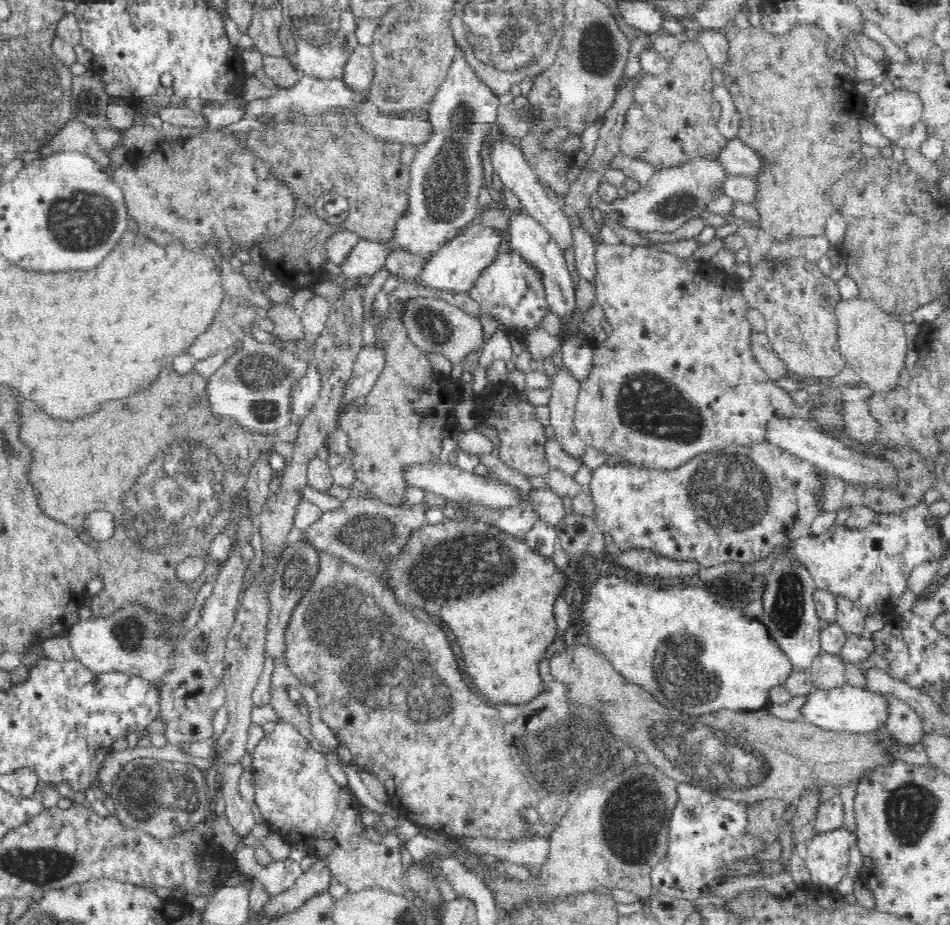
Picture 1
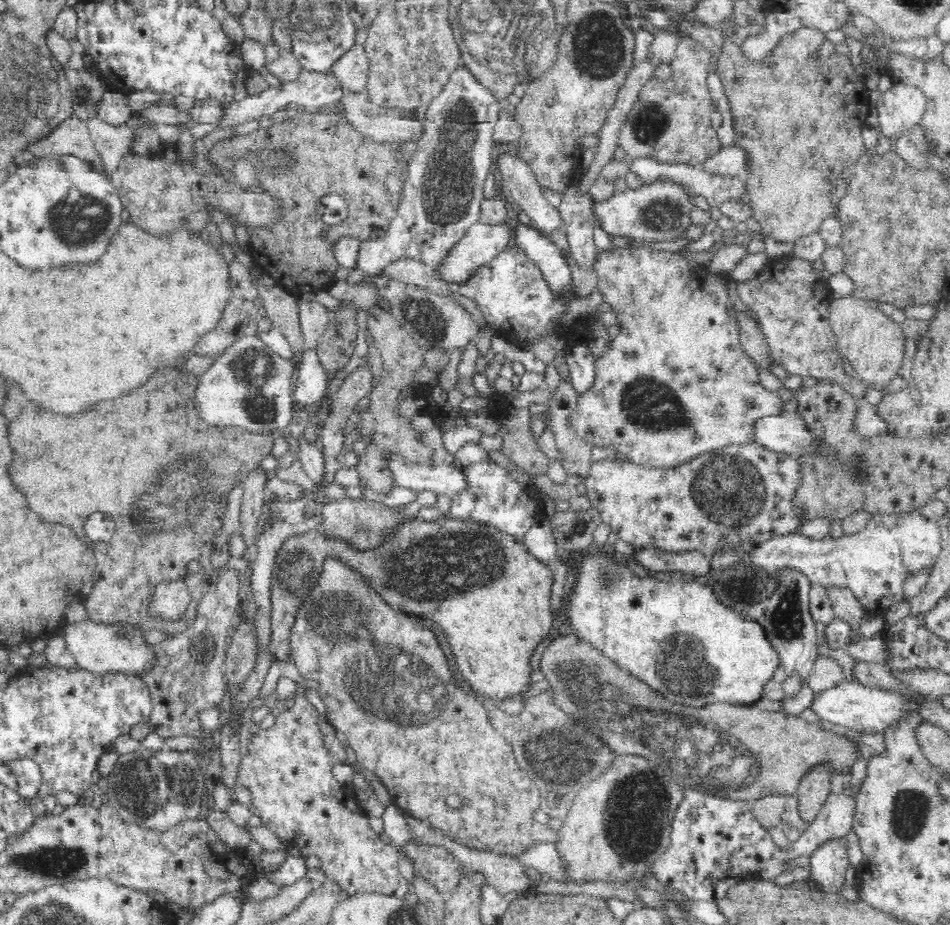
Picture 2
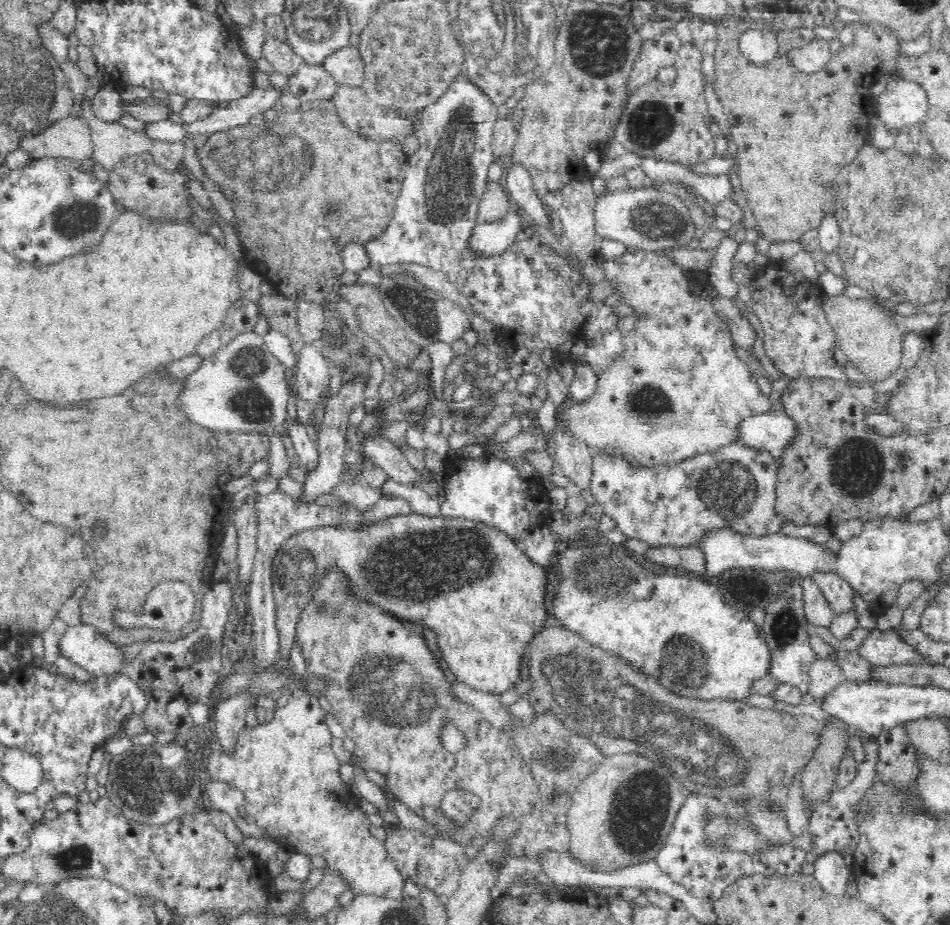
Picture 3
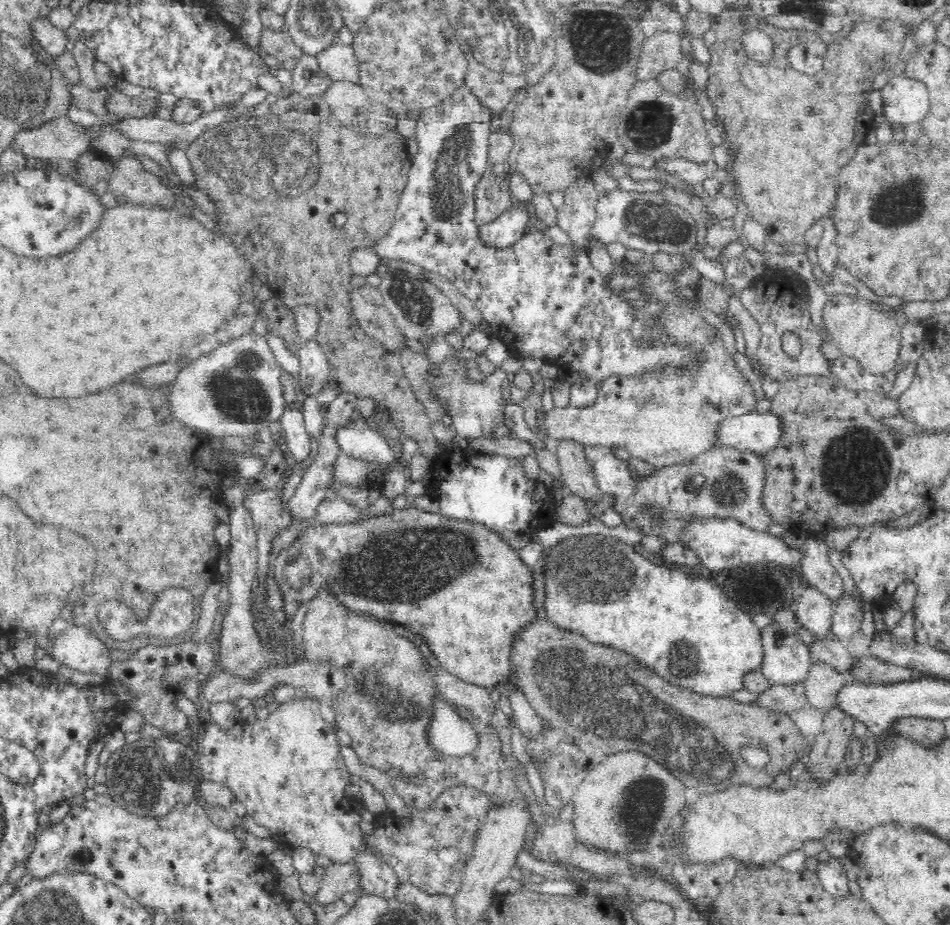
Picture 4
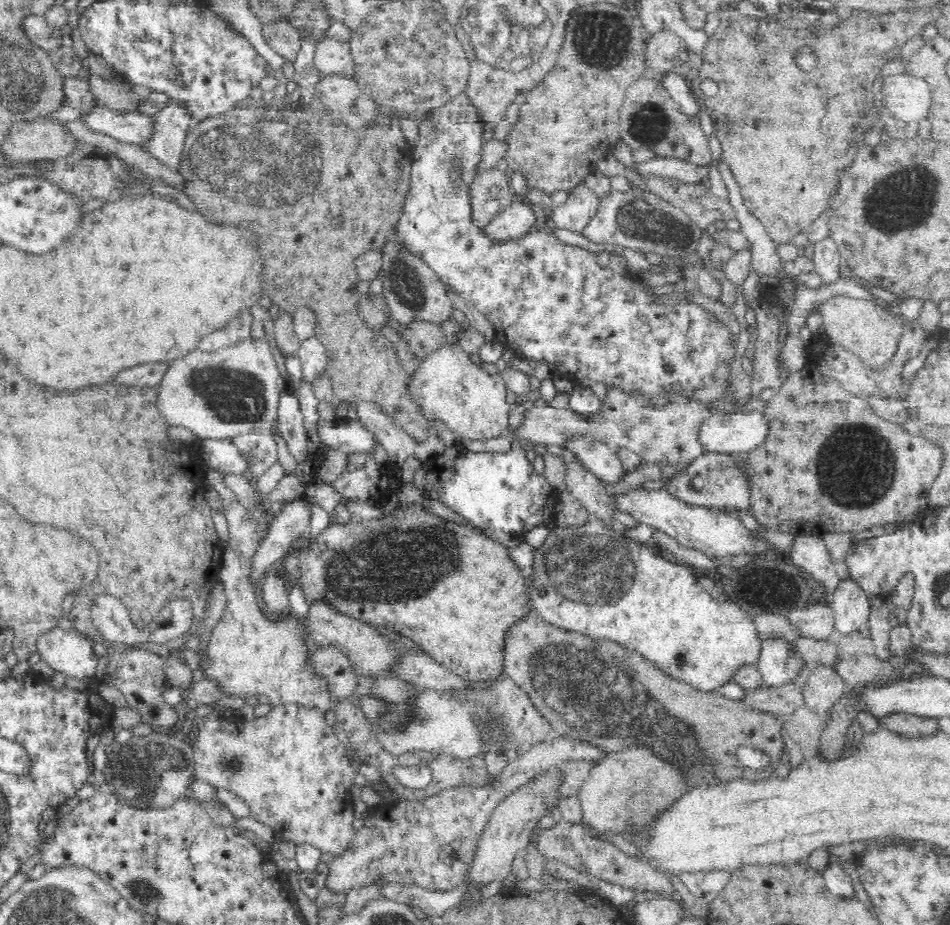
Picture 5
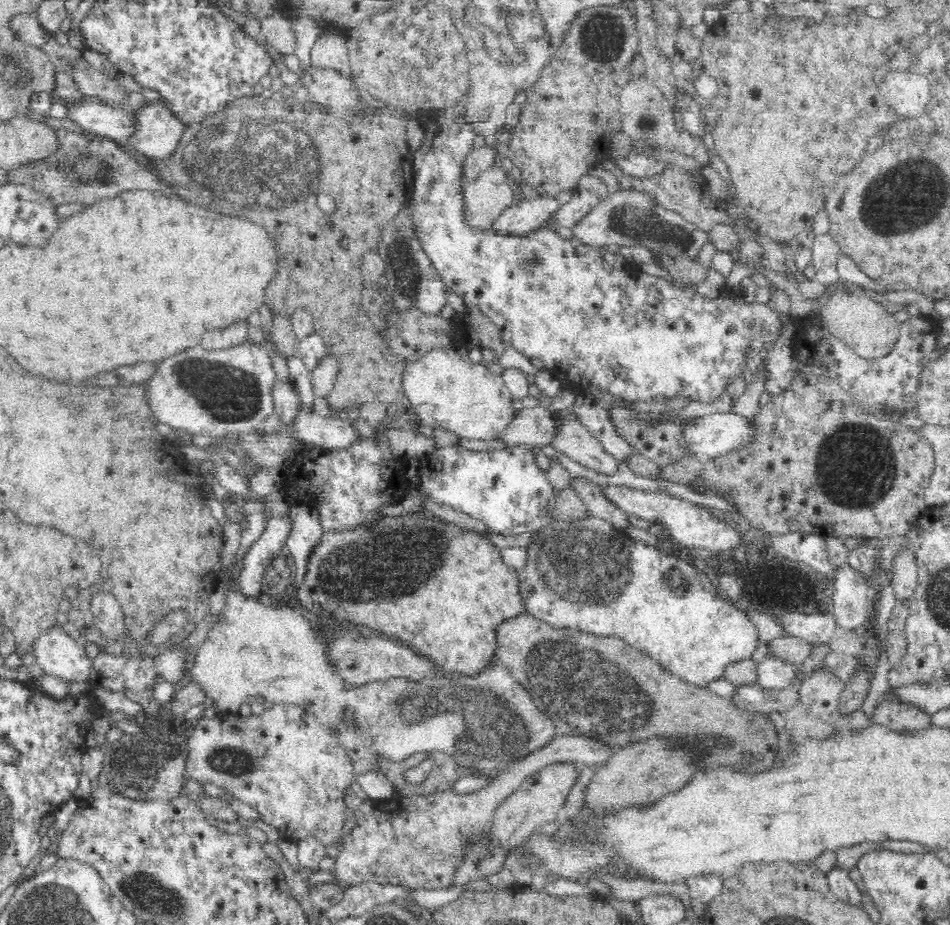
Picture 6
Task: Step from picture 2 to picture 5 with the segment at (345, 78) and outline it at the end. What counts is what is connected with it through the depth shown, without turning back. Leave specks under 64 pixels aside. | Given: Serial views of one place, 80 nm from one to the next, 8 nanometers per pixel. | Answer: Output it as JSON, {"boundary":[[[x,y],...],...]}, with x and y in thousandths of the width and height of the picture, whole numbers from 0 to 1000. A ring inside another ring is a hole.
{"boundary":[[[341,41],[332,49],[329,61],[333,74],[337,78],[354,78],[358,82],[371,82],[371,63],[366,56],[366,48],[349,41]]]}

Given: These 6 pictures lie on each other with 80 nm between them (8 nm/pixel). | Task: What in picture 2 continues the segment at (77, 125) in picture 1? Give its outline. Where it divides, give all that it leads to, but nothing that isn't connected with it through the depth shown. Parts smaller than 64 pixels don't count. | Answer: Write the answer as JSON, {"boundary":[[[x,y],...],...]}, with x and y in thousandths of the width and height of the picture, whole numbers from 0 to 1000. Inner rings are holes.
{"boundary":[[[75,125],[59,135],[47,148],[35,152],[29,164],[38,171],[59,169],[79,169],[84,173],[101,173],[88,130]]]}

